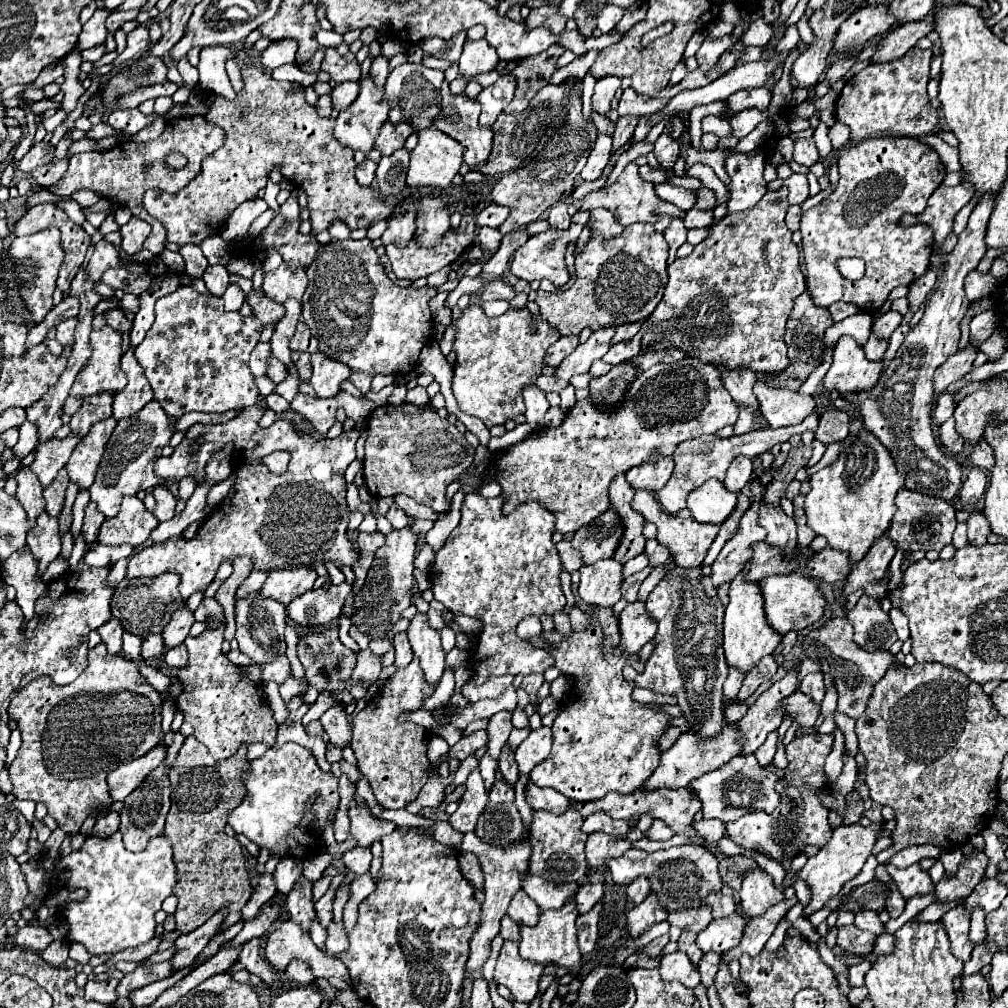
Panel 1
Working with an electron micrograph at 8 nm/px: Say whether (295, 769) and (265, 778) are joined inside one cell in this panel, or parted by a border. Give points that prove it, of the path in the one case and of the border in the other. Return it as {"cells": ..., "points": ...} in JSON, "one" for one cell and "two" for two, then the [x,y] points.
{"cells":"one","points":[[291,773]]}

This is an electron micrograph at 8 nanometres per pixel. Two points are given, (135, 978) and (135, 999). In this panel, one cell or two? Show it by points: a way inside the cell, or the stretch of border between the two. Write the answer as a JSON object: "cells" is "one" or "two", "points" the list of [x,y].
{"cells":"two","points":[[128,998],[128,995],[136,989],[141,989],[150,983],[167,979],[175,975],[180,969]]}

